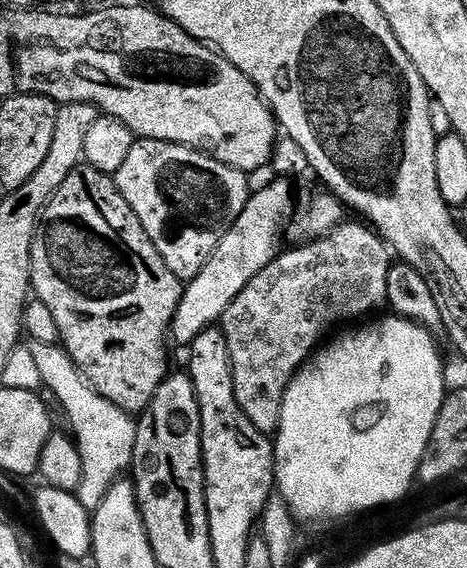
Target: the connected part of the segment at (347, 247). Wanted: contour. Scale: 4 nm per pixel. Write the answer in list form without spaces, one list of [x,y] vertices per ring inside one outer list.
[[[340,222],[323,236],[299,242],[296,248],[287,248],[284,252],[282,249],[265,266],[261,266],[261,270],[257,270],[245,286],[241,286],[241,294],[225,306],[217,321],[225,334],[225,346],[229,346],[237,406],[245,410],[245,418],[249,418],[257,430],[271,434],[278,429],[281,402],[289,382],[334,324],[355,320],[387,304],[387,275],[393,263],[392,253],[383,237],[373,228],[361,222],[347,223]]]

